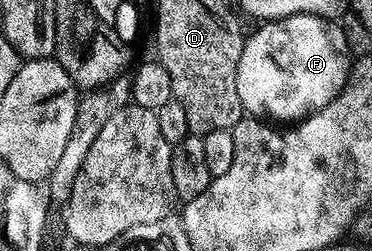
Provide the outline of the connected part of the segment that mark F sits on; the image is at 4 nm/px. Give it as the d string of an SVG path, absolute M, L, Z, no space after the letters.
M287 16L284 20L260 23L259 29L244 39L241 58L237 62L237 98L241 98L244 113L272 121L298 122L313 112L313 106L320 109L337 98L347 81L349 60L344 49L335 45L327 24L326 19L317 16Z

